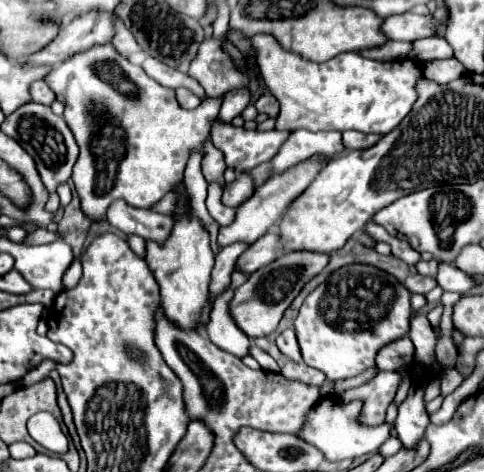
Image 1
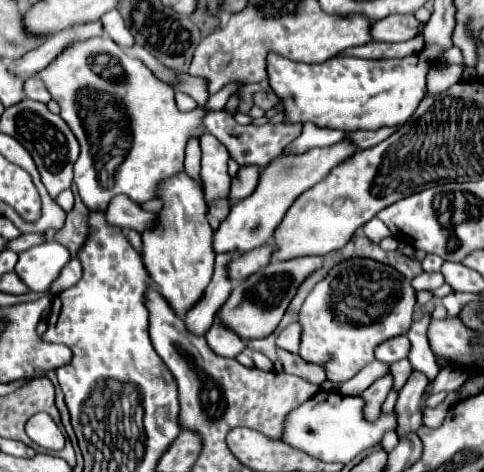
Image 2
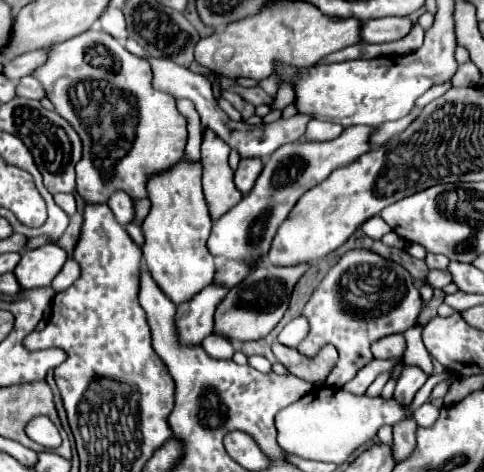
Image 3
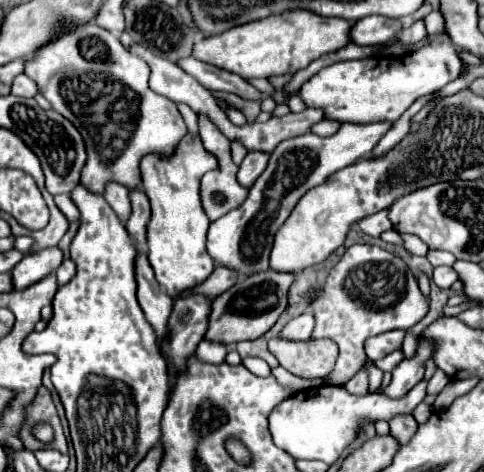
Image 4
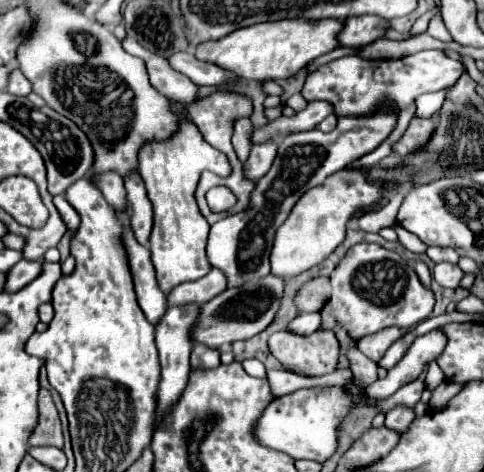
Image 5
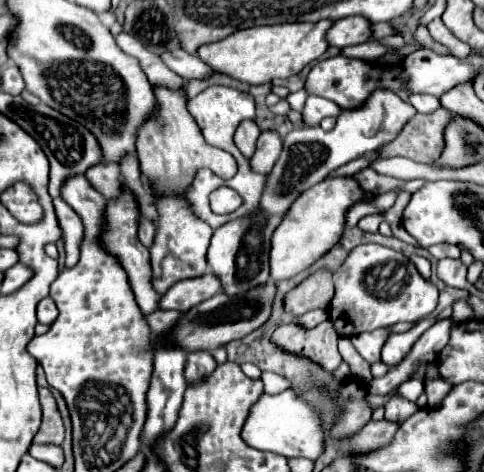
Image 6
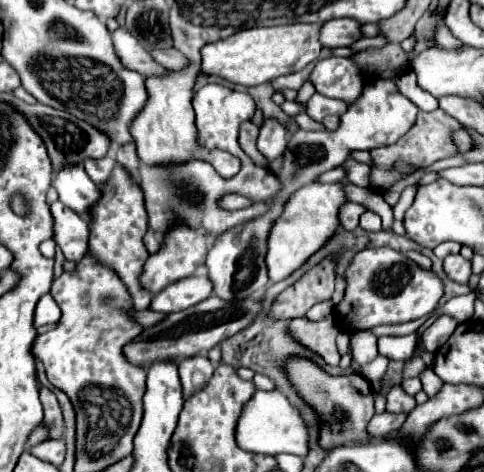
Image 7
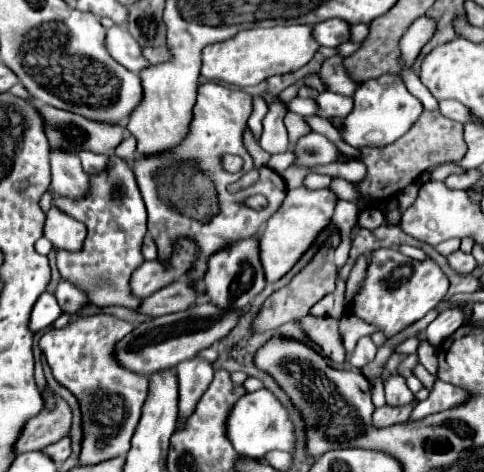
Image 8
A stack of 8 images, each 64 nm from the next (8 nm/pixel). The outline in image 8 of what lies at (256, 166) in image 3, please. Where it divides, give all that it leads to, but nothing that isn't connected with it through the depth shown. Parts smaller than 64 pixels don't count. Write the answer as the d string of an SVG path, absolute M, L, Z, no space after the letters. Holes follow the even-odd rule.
M274 98L274 102L268 104L268 114L262 120L264 132L260 136L260 146L268 154L280 154L288 150L288 134L284 126L284 116L288 114L288 104L280 98Z

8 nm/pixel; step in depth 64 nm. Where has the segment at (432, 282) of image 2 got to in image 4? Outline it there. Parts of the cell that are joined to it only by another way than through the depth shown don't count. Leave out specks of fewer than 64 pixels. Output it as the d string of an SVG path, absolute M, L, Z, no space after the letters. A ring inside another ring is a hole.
M436 266L434 274L432 274L432 280L440 288L450 288L458 280L458 274L452 266Z

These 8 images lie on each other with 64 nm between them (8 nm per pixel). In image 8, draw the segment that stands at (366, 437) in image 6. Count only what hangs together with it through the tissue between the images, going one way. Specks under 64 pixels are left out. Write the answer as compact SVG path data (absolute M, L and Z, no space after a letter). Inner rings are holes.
M414 400L412 404L404 404L404 406L388 406L388 404L384 404L384 406L374 410L374 422L378 426L392 426L392 424L406 422L416 404L418 404L418 400Z

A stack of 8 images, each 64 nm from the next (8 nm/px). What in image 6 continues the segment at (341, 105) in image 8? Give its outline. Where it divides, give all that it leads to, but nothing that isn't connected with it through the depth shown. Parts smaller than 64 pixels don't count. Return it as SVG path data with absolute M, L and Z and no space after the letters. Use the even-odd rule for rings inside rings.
M308 96L306 106L302 110L302 116L304 116L304 122L308 126L318 126L322 118L338 116L340 112L342 112L342 108L338 104L334 104L332 100L326 100L320 96Z

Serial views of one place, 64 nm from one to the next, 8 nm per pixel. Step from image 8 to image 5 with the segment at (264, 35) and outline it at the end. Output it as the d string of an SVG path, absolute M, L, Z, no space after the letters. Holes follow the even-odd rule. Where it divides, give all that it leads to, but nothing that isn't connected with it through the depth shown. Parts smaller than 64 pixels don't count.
M278 20L276 24L256 24L238 28L236 32L224 36L224 40L198 44L194 54L198 60L212 62L224 70L230 70L242 80L264 82L288 78L314 58L338 48L336 32L340 30L340 24L340 20Z

